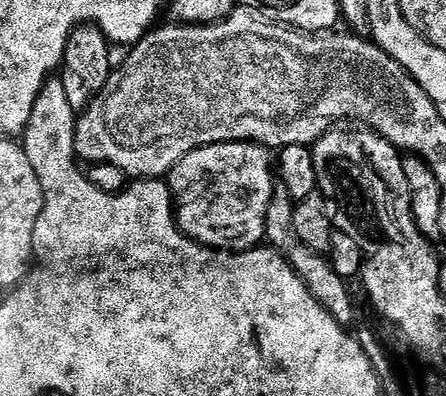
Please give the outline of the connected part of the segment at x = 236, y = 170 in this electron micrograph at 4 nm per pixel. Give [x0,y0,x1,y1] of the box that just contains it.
[166,144,274,252]

